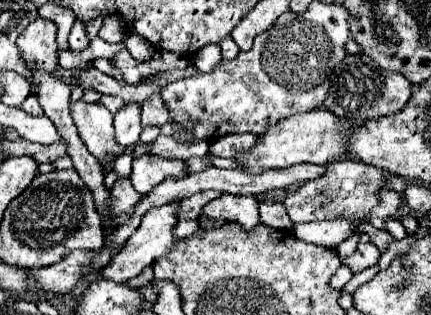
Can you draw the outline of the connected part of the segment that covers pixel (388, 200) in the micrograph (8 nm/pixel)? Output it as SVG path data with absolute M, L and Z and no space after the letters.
M382 190L380 194L380 204L376 206L376 210L372 210L368 222L372 226L376 226L378 230L384 230L384 224L388 218L398 218L400 216L400 194L394 190Z

